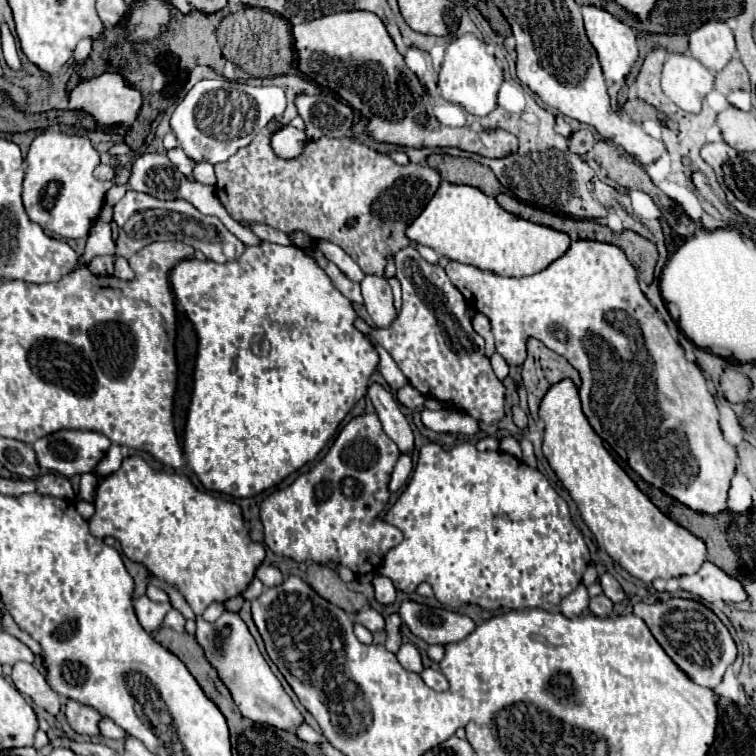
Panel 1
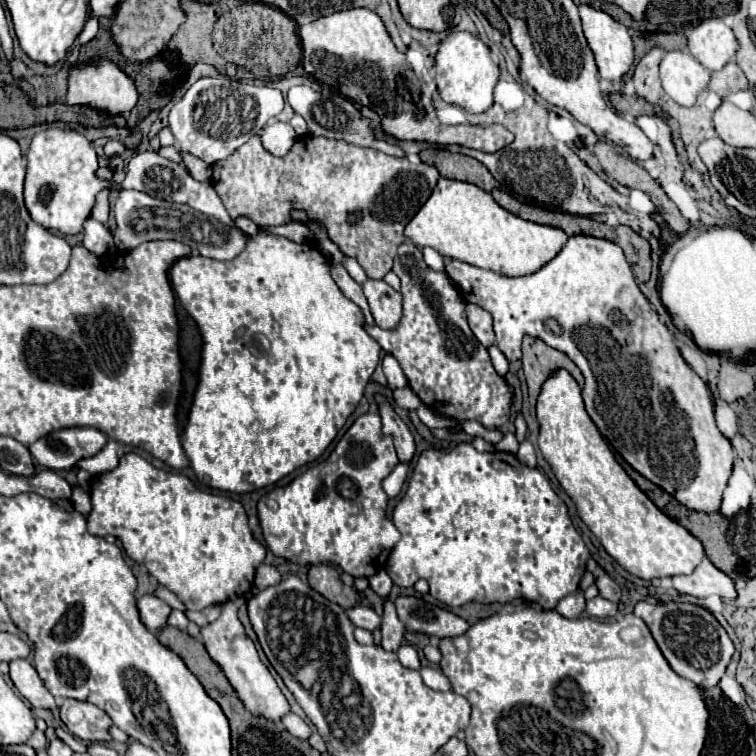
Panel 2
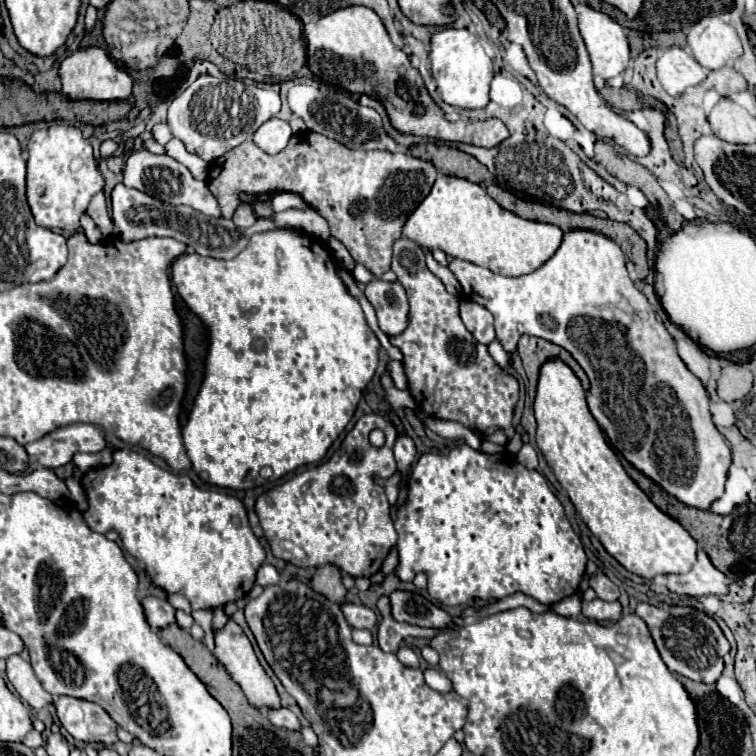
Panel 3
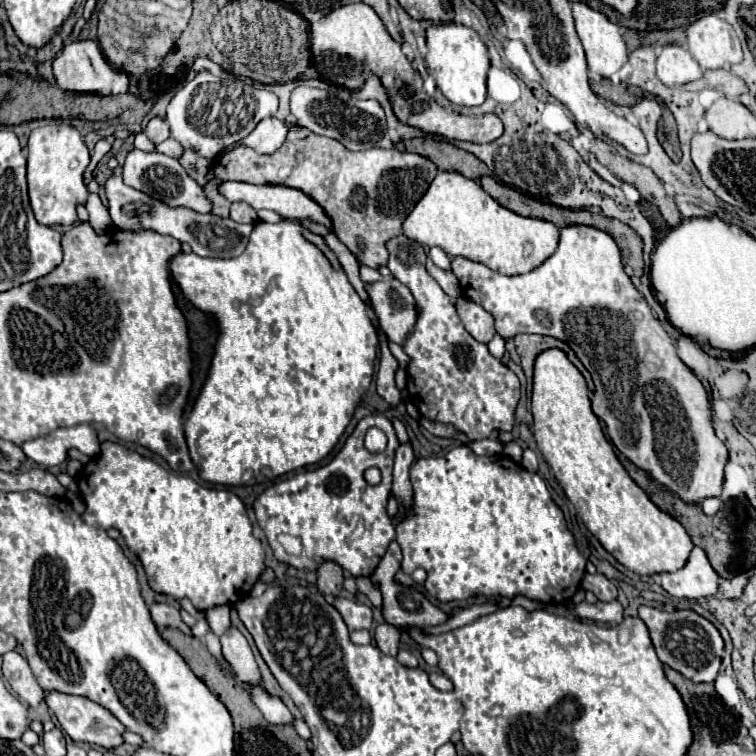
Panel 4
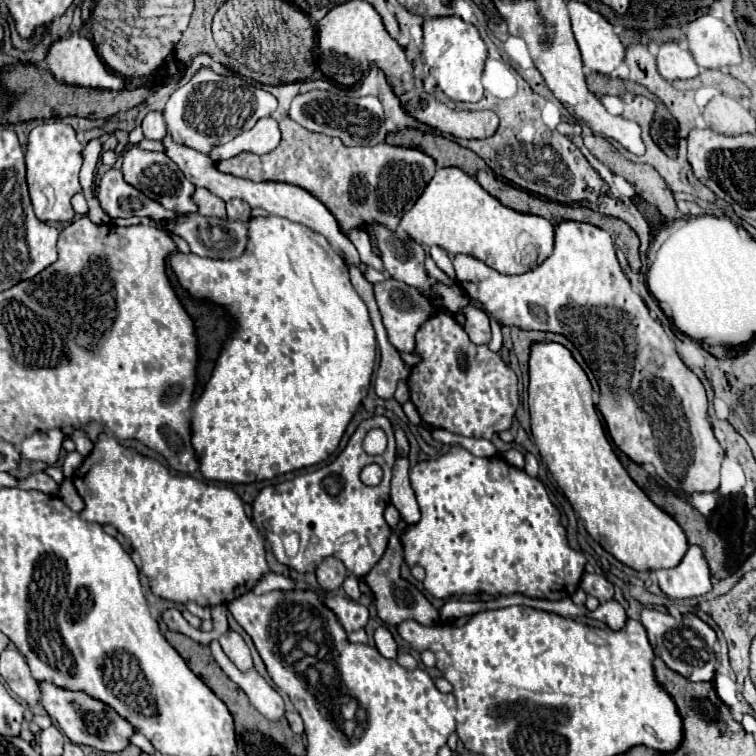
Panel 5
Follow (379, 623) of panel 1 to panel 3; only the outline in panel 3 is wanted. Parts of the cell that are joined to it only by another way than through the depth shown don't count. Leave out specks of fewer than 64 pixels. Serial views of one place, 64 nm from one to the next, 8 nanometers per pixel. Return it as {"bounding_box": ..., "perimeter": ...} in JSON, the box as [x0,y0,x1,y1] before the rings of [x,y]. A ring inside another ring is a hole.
{"bounding_box":[342,602,376,630],"perimeter":[[[346,602],[346,604],[342,604],[342,612],[344,612],[344,616],[352,628],[372,630],[376,626],[376,614],[368,606]]]}

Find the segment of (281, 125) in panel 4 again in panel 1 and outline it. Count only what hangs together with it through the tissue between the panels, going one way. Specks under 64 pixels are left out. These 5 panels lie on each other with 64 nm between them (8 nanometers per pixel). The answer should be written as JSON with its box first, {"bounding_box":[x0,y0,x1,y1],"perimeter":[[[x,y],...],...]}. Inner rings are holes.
{"bounding_box":[270,126,308,158],"perimeter":[[[284,126],[280,132],[272,134],[270,142],[272,142],[274,152],[280,158],[296,158],[296,156],[302,154],[308,138],[306,138],[304,132],[296,130],[294,126]]]}

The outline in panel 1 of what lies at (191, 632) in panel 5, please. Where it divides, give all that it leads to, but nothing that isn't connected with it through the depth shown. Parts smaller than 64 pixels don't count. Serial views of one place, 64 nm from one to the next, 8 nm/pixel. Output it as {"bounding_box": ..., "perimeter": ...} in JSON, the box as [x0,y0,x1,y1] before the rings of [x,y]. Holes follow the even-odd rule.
{"bounding_box":[134,596,172,634],"perimeter":[[[144,596],[138,598],[138,600],[134,600],[136,616],[138,616],[142,628],[146,632],[150,632],[150,634],[154,634],[162,626],[162,620],[164,620],[164,616],[168,614],[170,608],[172,608],[170,602],[158,604],[158,602],[152,602],[150,598],[144,598]]]}

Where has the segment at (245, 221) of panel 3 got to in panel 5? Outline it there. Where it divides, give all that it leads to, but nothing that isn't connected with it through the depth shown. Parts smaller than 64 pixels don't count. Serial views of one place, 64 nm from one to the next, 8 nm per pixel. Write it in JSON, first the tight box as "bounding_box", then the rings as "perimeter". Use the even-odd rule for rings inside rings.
{"bounding_box":[228,200,252,220],"perimeter":[[[230,200],[228,204],[228,218],[230,220],[248,220],[252,208],[242,200]]]}

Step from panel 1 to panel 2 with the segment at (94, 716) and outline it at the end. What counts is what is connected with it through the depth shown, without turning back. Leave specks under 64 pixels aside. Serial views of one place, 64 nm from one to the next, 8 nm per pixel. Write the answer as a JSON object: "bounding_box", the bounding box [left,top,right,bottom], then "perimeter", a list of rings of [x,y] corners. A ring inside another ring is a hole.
{"bounding_box":[60,698,112,742],"perimeter":[[[66,698],[60,706],[60,718],[76,738],[82,738],[86,742],[112,740],[112,736],[108,734],[112,720],[104,710],[96,708],[94,704]]]}

